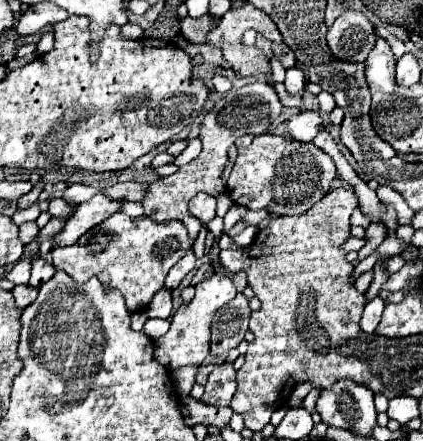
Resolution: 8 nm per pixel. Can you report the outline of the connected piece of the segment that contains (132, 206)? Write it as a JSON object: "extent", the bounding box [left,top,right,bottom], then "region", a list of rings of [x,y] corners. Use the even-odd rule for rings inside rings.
{"extent":[120,201,145,219],"region":[[[125,201],[123,202],[123,205],[121,205],[120,211],[126,213],[126,215],[131,215],[133,219],[145,215],[145,209],[141,207],[141,203],[139,202]]]}

